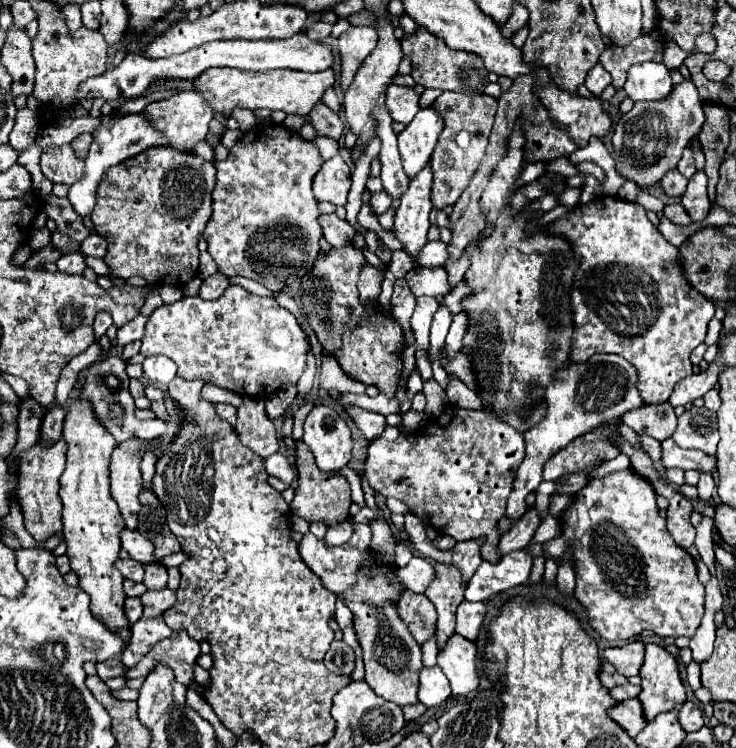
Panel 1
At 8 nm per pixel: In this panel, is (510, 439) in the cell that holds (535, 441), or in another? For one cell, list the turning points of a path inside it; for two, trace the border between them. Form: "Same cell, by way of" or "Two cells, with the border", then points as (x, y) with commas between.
Two cells, with the border (505, 516), (507, 500), (513, 491), (513, 482), (518, 467), (525, 457), (524, 434)

